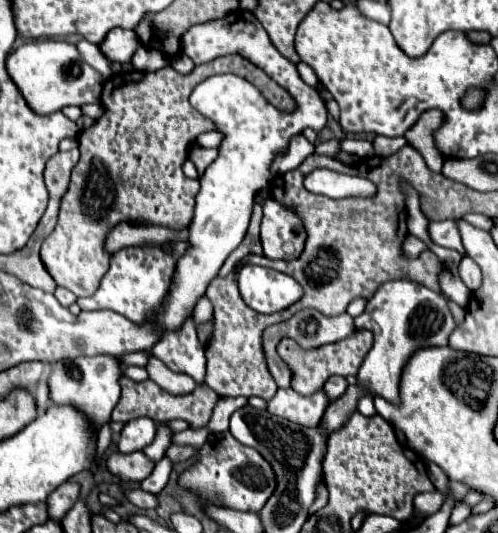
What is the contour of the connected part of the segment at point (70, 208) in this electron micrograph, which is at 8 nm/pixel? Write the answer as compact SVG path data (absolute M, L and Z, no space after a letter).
M242 55L218 57L216 61L198 65L190 75L160 69L154 73L126 71L108 77L100 97L106 111L92 127L78 133L80 163L72 171L72 183L64 195L58 225L40 249L42 263L56 285L66 287L77 297L94 295L102 275L108 271L110 259L102 249L102 241L110 227L120 221L142 219L172 229L182 229L192 221L200 183L182 173L182 163L188 159L192 141L200 133L212 131L214 123L192 109L188 97L200 81L214 73L236 73L252 81L280 111L294 111L296 107L296 101L284 87Z

